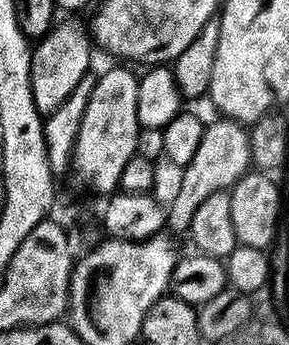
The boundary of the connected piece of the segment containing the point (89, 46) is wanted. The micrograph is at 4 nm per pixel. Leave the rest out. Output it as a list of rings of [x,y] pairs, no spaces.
[[[66,18],[62,23],[55,23],[48,34],[37,41],[31,56],[30,86],[35,107],[42,116],[55,112],[84,75],[89,73],[92,50],[94,46],[89,31],[76,18]]]

